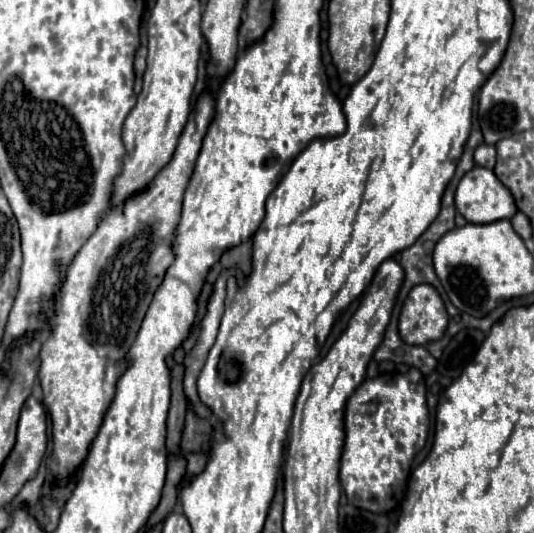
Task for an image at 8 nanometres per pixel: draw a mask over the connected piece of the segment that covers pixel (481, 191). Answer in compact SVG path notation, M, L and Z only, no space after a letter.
M475 166L461 178L455 192L455 206L473 224L511 220L513 212L517 212L513 194L491 170L481 166Z

